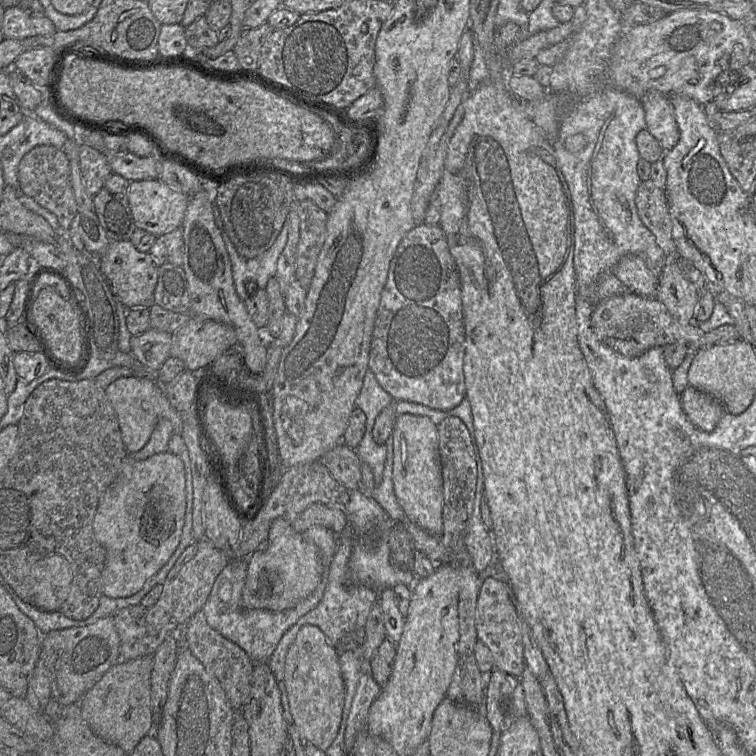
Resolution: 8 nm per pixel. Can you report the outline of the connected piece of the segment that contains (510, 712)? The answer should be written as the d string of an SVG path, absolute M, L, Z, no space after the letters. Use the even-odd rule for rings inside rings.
M494 668L484 693L484 716L492 729L503 733L518 718L526 715L527 707L520 678Z

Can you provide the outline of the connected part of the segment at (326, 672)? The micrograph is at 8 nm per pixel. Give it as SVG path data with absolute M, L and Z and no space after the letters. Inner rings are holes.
M306 625L290 645L284 671L293 724L300 736L321 751L334 742L340 727L344 707L345 684L341 675L339 653L324 633L314 625Z

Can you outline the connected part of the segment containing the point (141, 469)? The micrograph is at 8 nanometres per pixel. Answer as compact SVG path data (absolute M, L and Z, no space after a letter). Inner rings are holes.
M167 451L143 461L134 460L131 455L124 458L118 477L100 497L93 520L94 536L106 551L101 576L103 595L110 598L132 596L167 563L180 542L185 510L186 478L180 457Z

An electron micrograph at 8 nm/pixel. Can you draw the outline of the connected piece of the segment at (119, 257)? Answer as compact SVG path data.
M130 240L111 241L104 254L100 257L100 270L108 281L113 295L118 295L121 302L129 308L150 308L154 303L154 290L158 279L158 267L148 252L136 249Z

